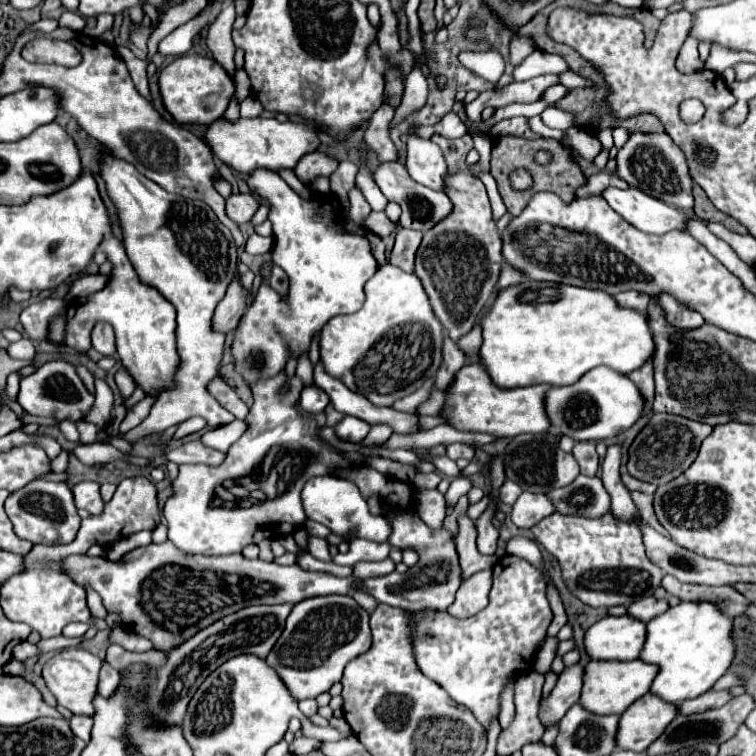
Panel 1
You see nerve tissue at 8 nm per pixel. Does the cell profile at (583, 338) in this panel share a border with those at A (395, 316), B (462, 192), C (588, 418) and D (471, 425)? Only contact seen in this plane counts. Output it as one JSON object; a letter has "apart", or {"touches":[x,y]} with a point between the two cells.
{"A":"apart","B":{"touches":[485,306]},"C":{"touches":[588,371]},"D":{"touches":[510,387]}}

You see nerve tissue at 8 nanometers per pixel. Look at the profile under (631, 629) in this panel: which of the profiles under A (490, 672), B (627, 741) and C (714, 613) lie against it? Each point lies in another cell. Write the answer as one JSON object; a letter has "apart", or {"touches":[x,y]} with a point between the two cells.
{"A":"apart","B":"apart","C":{"touches":[645,640]}}

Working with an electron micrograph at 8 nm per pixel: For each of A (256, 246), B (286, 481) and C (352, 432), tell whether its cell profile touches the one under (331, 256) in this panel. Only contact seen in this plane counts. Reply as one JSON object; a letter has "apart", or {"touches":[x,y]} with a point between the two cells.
{"A":{"touches":[274,243]},"B":{"touches":[266,377]},"C":"apart"}

